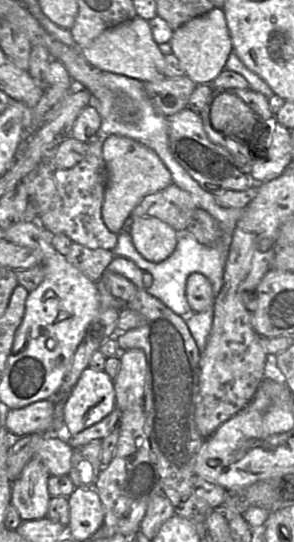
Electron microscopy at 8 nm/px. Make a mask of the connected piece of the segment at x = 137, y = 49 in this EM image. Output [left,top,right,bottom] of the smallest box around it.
[81,16,166,82]

